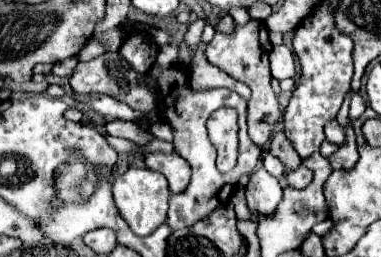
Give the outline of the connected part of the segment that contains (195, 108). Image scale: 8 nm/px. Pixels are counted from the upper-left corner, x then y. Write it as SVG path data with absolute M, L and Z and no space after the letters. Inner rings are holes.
M153 67L151 69L151 77L155 77L159 81L159 91L157 91L157 109L161 111L163 119L171 123L173 131L175 131L175 151L191 165L193 169L193 177L191 183L187 185L187 189L179 195L171 195L169 199L169 217L167 223L171 225L171 229L183 229L183 227L191 227L191 223L207 217L213 209L217 209L219 205L227 203L235 183L243 177L243 175L251 175L257 169L259 157L261 157L261 149L249 139L247 135L247 125L245 125L245 109L247 109L247 101L237 95L231 89L211 89L211 91L203 91L197 93L189 87L189 75L185 69L181 67L169 67L169 69L159 69ZM219 107L233 107L239 113L239 157L237 157L237 165L233 171L229 173L219 173L215 165L216 149L209 140L205 121L207 117L219 109Z

